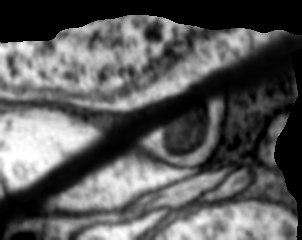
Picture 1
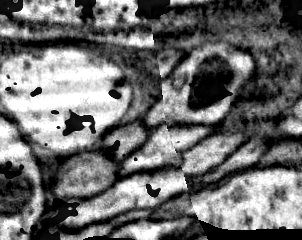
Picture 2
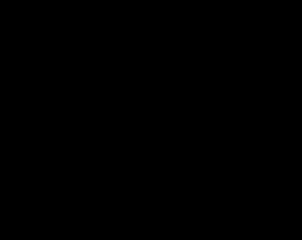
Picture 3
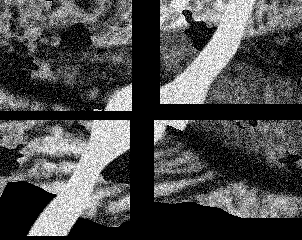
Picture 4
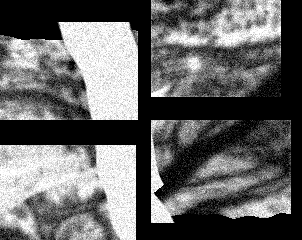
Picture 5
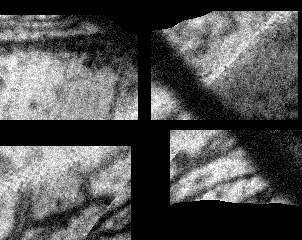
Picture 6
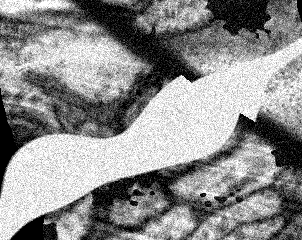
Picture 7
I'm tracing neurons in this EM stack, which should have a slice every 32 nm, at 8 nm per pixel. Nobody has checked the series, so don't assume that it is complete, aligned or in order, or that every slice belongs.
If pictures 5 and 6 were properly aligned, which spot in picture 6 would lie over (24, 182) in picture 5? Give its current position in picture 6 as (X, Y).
(41, 105)

